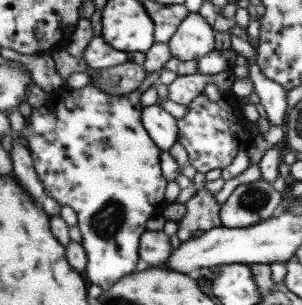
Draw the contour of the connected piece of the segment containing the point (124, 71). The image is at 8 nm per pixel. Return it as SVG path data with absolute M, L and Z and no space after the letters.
M128 62L105 71L97 71L88 67L91 80L111 95L129 95L137 91L148 76L143 64Z

